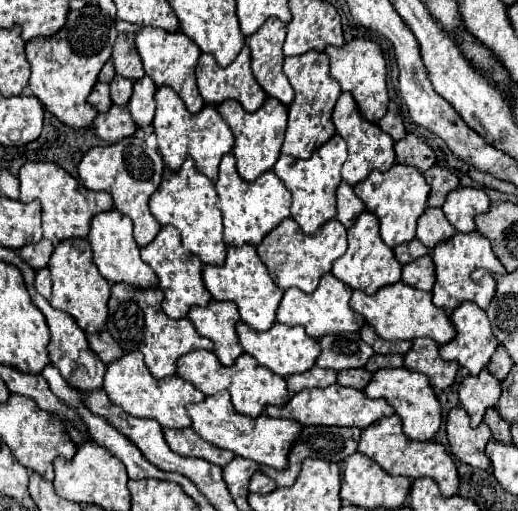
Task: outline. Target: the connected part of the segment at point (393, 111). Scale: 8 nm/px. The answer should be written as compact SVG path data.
M395 101L389 103L389 109L387 109L385 117L381 117L381 121L377 121L377 125L379 125L385 133L389 133L395 141L397 141L397 139L403 139L405 127L403 127L403 119L401 119L401 115L399 115L399 107L395 105Z

